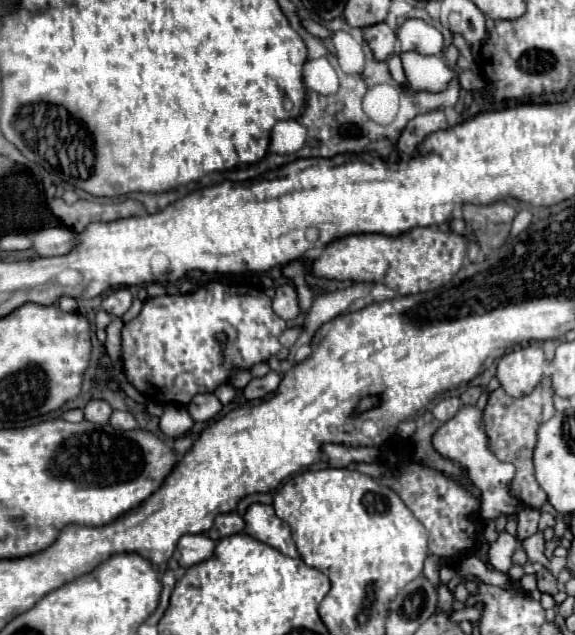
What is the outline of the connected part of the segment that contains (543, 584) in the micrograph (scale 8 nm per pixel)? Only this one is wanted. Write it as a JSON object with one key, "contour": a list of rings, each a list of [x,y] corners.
{"contour":[[[537,567],[535,571],[537,575],[537,589],[541,593],[549,593],[549,595],[555,595],[559,591],[559,585],[557,585],[557,579],[545,569],[545,567]]]}

